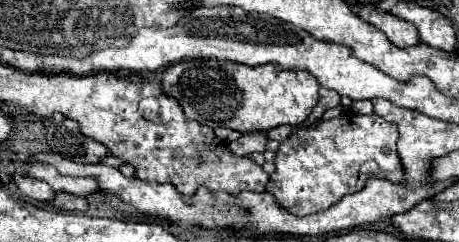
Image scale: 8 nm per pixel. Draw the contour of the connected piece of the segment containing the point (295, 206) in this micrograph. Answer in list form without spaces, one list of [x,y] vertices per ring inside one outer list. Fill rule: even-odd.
[[[349,112],[333,120],[319,120],[315,126],[301,128],[281,142],[275,158],[277,170],[269,178],[267,192],[279,200],[283,210],[295,216],[307,216],[327,210],[343,196],[361,190],[371,176],[399,182],[403,178],[403,166],[397,154],[397,138],[395,124],[375,114],[359,116]],[[359,164],[377,164],[379,172],[361,174]]]

